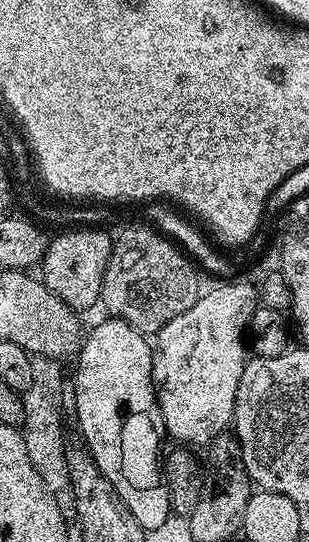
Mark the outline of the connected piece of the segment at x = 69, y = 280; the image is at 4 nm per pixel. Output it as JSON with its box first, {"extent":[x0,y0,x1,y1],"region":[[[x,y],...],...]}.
{"extent":[41,226,112,310],"region":[[[75,226],[70,230],[60,231],[60,236],[52,235],[50,244],[41,261],[42,283],[74,310],[91,308],[100,303],[103,295],[103,279],[107,263],[111,257],[112,237],[106,236],[99,226]]]}

